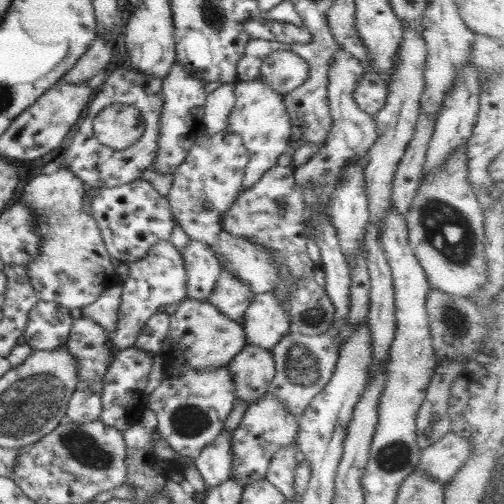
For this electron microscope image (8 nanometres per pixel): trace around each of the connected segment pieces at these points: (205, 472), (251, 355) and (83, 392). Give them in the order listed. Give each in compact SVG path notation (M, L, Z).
M222 430L210 445L200 451L194 464L202 475L206 490L231 478L234 462L232 430Z
M248 343L236 357L227 364L231 374L233 374L234 385L237 387L237 400L247 403L254 402L267 393L267 387L275 376L275 361L271 351L262 349L260 346Z
M87 387L77 389L70 398L65 421L70 423L99 421L102 410L99 394L94 394Z

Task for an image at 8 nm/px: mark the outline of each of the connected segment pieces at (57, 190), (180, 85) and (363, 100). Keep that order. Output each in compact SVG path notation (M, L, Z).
M52 168L47 174L39 174L32 178L22 193L22 201L30 205L34 211L38 211L38 226L36 230L42 235L42 242L38 248L38 256L26 264L26 273L30 277L30 283L36 291L39 300L54 301L67 309L80 308L84 310L92 304L102 292L109 288L122 286L123 280L116 273L117 267L112 265L112 260L102 234L98 230L96 220L92 215L82 210L84 197L84 181L78 178L70 169Z
M174 63L163 78L162 94L164 106L160 112L160 134L158 136L158 154L152 164L160 173L174 174L194 146L196 138L203 132L203 114L206 95L206 81L196 69Z
M368 71L362 74L360 84L354 88L354 101L360 109L375 115L386 104L388 94L387 78L376 72Z

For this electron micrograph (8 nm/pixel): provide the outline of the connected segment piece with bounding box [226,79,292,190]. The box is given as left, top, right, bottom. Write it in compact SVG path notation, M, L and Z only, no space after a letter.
M257 79L250 82L237 80L233 84L233 91L236 102L234 108L230 110L226 130L238 133L248 151L249 160L242 181L243 190L248 190L262 178L266 170L277 165L278 158L289 147L292 127L283 97L270 90L270 86L266 86L264 82Z

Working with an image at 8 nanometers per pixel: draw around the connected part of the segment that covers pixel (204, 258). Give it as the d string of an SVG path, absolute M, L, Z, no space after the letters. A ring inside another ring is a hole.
M194 239L186 243L186 249L182 249L181 255L188 277L186 298L194 300L208 298L220 277L220 260L214 255L210 245Z

